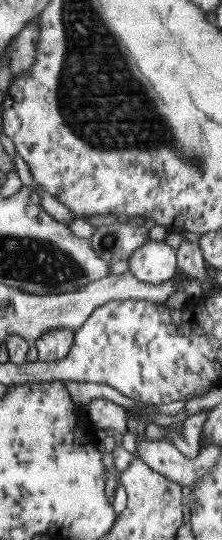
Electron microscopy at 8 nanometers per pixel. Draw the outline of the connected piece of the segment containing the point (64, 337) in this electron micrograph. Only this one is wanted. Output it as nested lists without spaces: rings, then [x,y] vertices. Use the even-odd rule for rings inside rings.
[[[56,328],[45,331],[35,343],[38,360],[53,362],[68,355],[75,332],[70,328]]]

